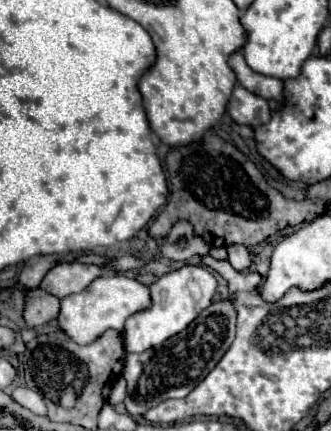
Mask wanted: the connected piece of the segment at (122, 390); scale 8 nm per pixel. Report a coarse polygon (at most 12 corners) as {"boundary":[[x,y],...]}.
{"boundary":[[120,375],[112,387],[108,403],[122,403],[126,379]]}

